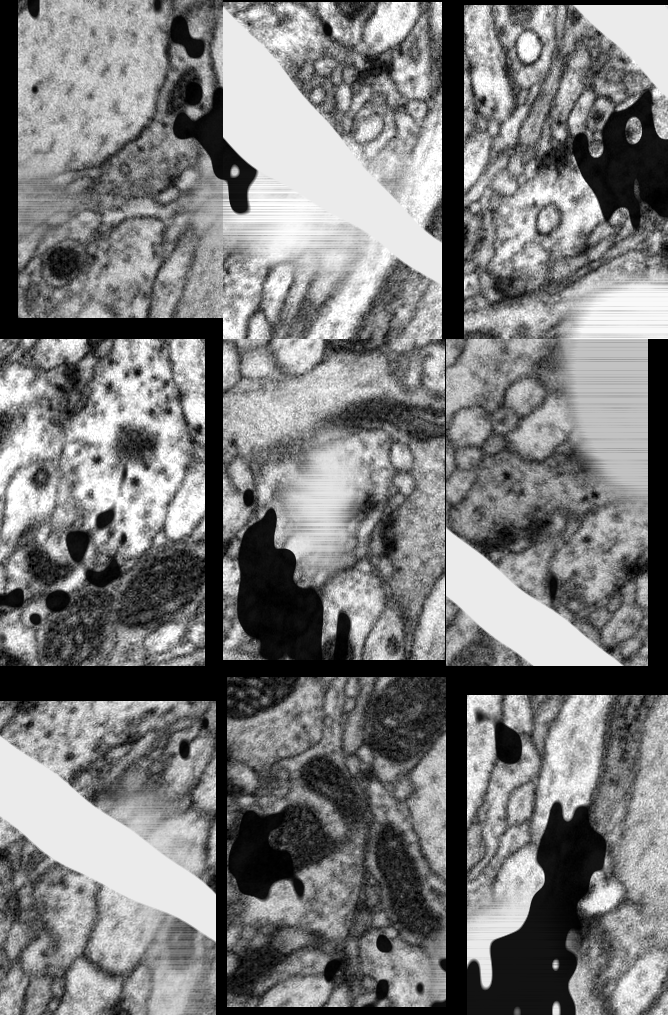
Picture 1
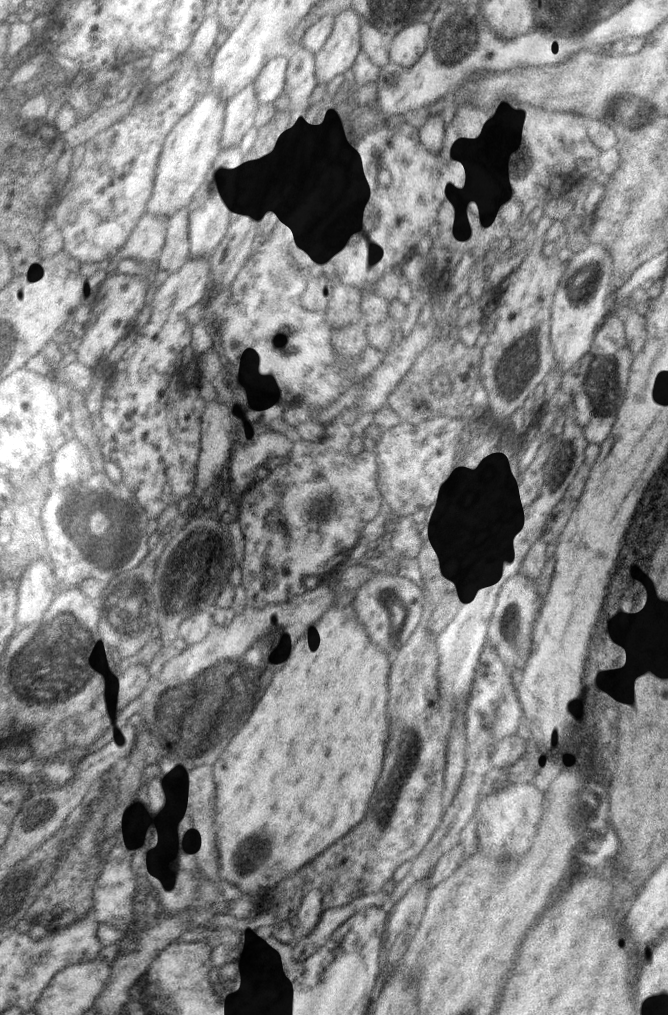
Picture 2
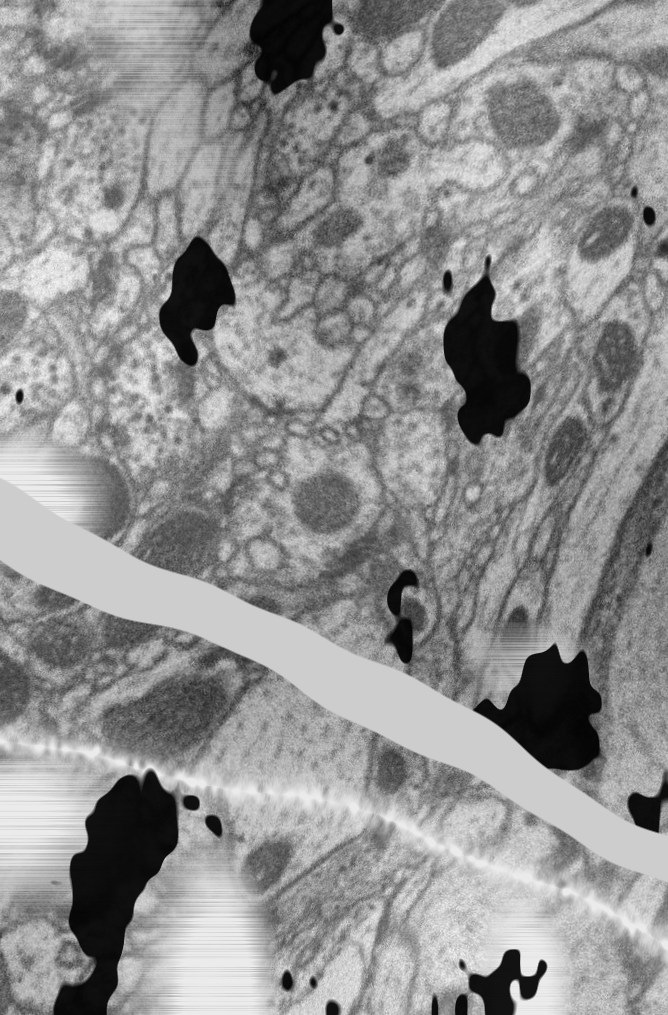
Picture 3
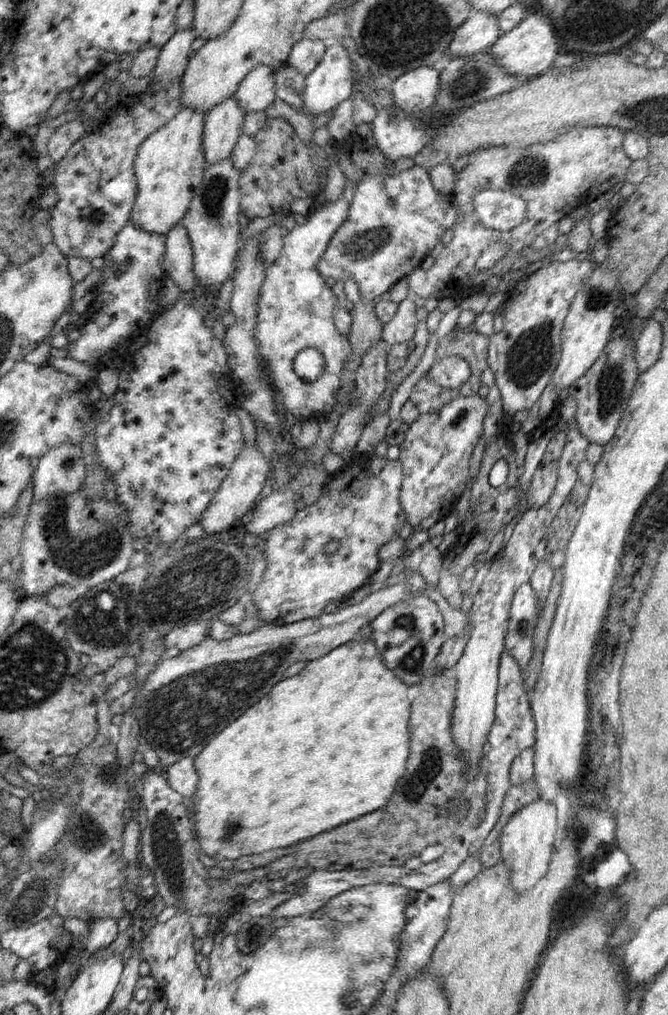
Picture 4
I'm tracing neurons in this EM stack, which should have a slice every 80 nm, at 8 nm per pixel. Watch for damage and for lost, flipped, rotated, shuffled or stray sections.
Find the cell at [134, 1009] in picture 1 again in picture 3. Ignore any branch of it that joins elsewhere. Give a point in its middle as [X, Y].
[166, 242]

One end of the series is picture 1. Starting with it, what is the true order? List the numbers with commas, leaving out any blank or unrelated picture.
1, 4, 2, 3

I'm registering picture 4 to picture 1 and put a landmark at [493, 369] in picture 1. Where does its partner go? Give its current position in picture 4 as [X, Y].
[273, 38]

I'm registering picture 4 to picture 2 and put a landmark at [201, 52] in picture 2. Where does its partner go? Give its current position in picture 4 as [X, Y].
[179, 53]

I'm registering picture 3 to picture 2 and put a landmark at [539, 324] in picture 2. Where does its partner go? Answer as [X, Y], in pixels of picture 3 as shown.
[549, 293]

